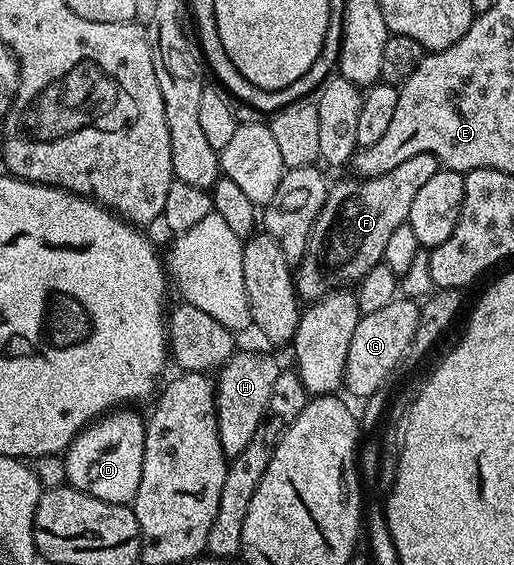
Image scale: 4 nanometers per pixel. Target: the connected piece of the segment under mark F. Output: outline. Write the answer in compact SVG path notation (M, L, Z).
M425 153L412 155L412 159L400 163L400 167L388 171L388 175L338 181L335 185L333 182L324 207L320 207L320 215L314 221L306 253L296 269L299 298L306 303L319 301L334 289L357 286L372 267L383 264L384 247L392 231L407 224L412 199L416 199L420 187L424 187L439 168L438 158Z

